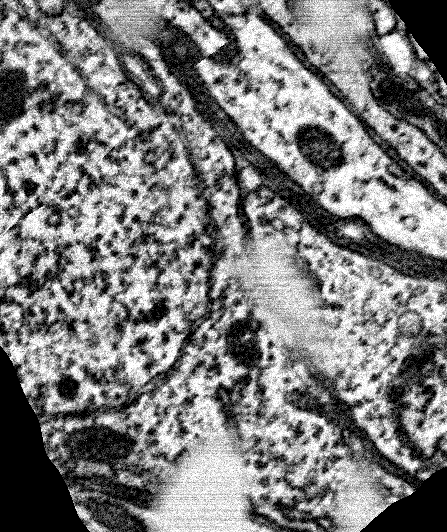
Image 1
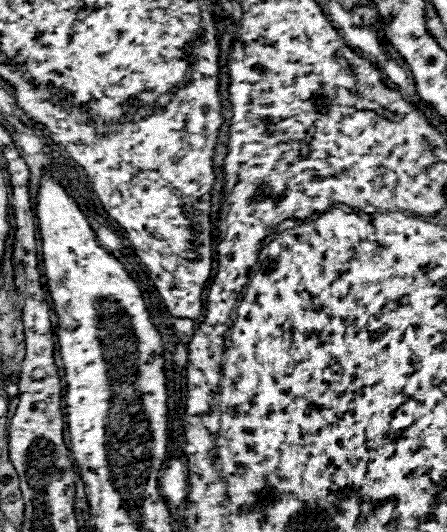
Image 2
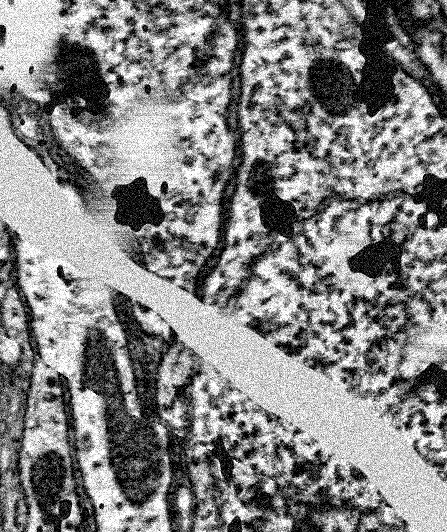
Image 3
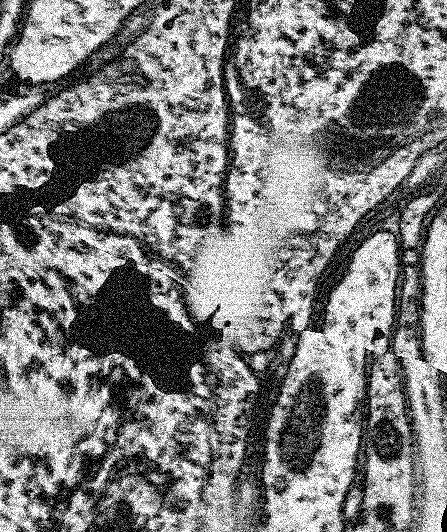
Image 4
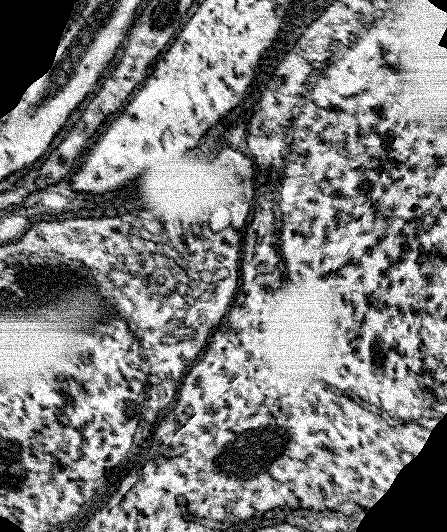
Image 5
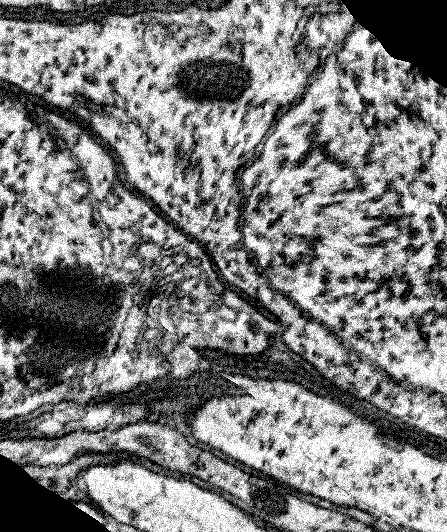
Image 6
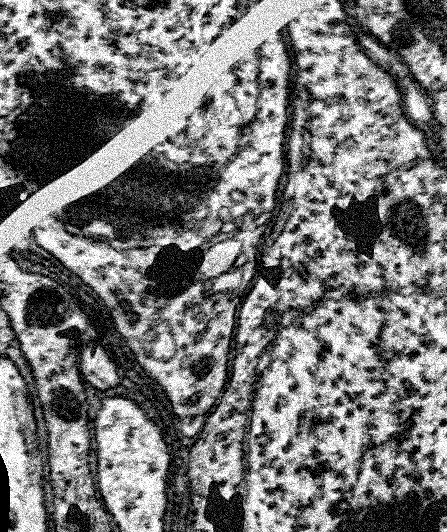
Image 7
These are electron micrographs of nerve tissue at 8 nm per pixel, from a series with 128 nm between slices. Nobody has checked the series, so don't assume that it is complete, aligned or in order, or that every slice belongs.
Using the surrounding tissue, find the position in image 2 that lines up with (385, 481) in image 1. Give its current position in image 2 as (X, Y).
(223, 1)

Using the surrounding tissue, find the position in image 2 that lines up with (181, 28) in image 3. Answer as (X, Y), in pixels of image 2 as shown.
(179, 51)

